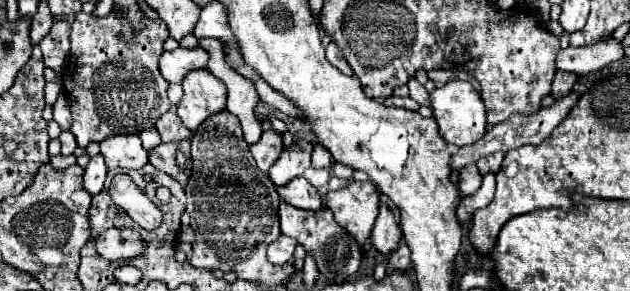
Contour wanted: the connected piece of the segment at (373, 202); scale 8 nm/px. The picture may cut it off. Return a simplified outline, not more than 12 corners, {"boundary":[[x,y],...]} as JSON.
{"boundary":[[370,181],[324,199],[336,223],[362,247],[380,207]]}

